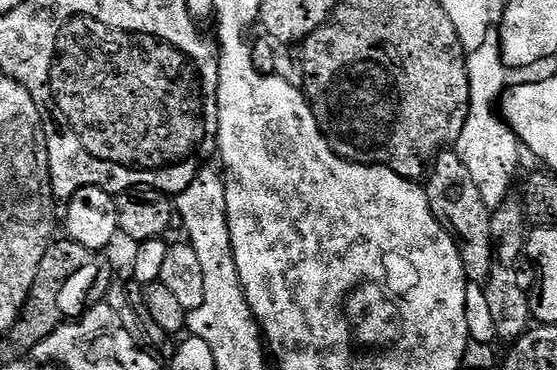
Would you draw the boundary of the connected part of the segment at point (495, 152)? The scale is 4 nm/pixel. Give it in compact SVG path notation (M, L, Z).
M492 31L486 34L486 42L478 46L478 50L467 53L468 77L470 78L470 110L466 118L466 126L462 126L462 134L454 145L454 150L466 162L466 170L470 170L478 190L482 194L482 202L486 202L489 210L501 208L509 199L508 191L516 180L516 171L520 168L520 152L522 145L512 128L502 119L498 105L509 87L510 69L504 62L500 49L500 33Z

